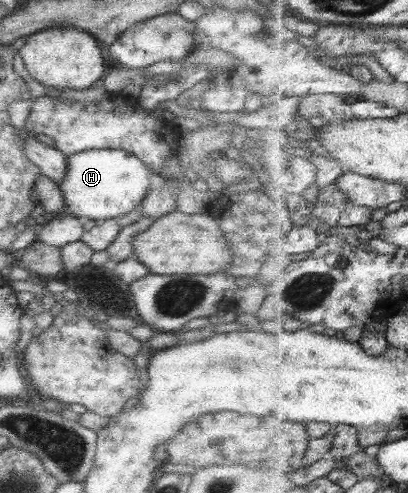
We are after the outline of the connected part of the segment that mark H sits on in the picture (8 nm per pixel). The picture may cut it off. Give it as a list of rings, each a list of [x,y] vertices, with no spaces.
[[[90,149],[69,154],[66,168],[58,183],[64,213],[91,221],[110,220],[137,208],[144,198],[151,173],[137,157],[120,149]]]

